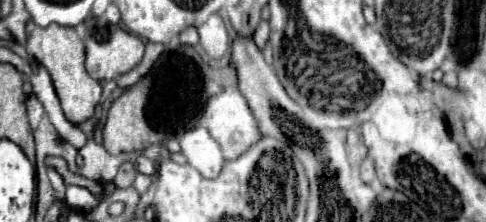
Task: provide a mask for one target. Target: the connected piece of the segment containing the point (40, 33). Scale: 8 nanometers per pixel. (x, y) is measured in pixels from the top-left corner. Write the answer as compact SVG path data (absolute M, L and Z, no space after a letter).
M30 22L26 30L28 30L26 52L30 56L34 56L50 72L66 118L72 124L78 124L78 122L84 122L90 116L94 116L94 108L102 96L102 86L84 68L84 60L86 60L84 42L76 34L76 30L74 28L62 28L56 24L52 24L48 28L40 28L34 22Z

